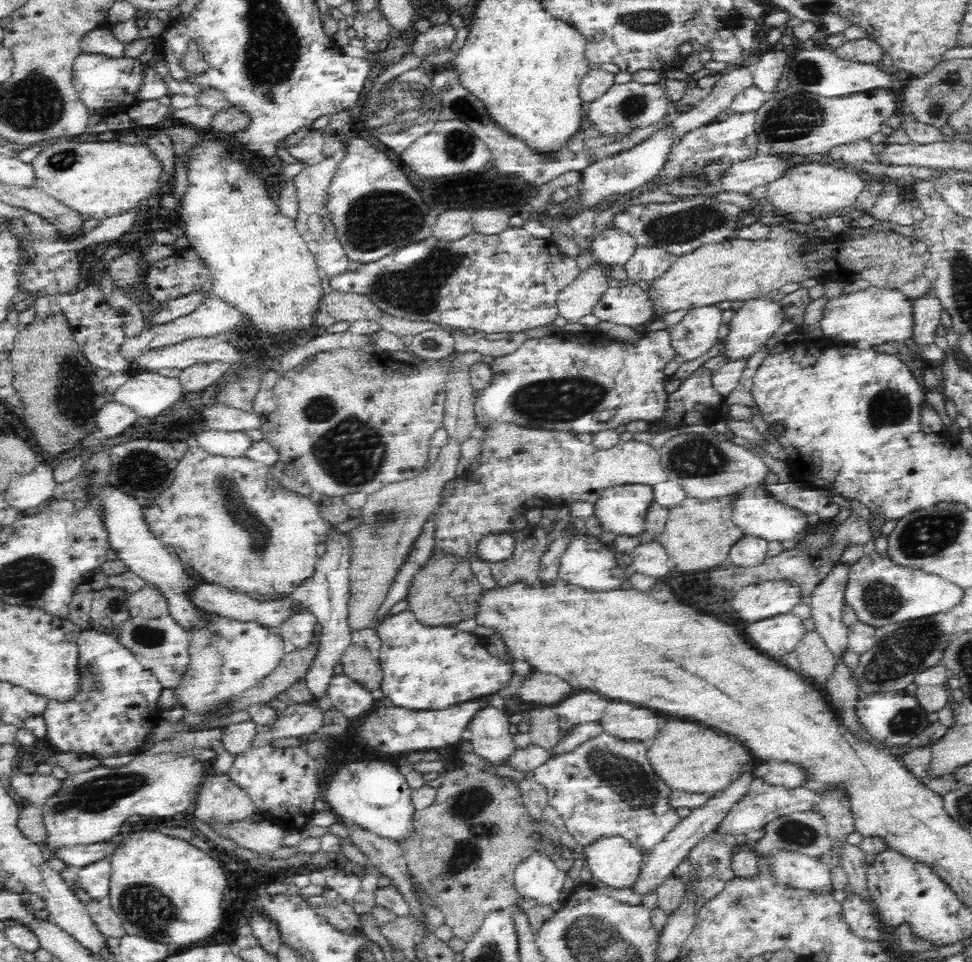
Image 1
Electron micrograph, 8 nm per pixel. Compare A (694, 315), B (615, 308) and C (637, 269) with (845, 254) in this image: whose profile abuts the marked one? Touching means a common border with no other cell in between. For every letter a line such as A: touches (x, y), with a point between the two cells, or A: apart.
A: touches (702, 306)
B: touches (649, 303)
C: touches (664, 272)

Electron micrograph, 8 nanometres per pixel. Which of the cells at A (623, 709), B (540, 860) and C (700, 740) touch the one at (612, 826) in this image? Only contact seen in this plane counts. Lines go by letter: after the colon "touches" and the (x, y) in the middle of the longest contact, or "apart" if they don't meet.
A: touches (620, 737)
B: apart
C: touches (655, 771)

